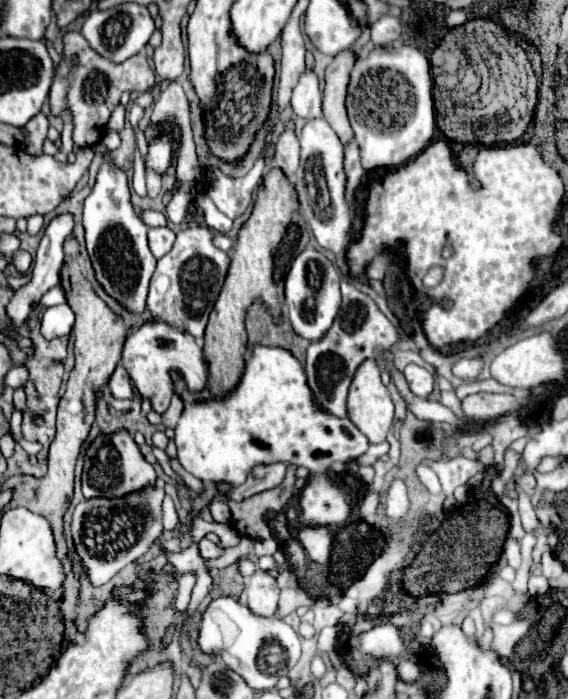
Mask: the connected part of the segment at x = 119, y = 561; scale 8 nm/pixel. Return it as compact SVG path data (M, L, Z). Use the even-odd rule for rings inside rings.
M144 488L138 494L116 500L92 498L76 506L72 516L72 538L94 586L106 584L126 564L140 558L162 534L162 498L156 496L156 490L160 488Z

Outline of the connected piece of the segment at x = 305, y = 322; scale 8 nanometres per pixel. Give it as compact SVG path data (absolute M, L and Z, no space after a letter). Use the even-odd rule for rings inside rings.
M308 246L296 256L286 276L286 308L294 332L310 342L324 338L324 332L328 332L340 310L340 302L340 276L336 266L322 252Z

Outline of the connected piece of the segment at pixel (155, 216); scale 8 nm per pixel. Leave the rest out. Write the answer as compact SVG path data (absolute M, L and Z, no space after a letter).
M146 210L146 212L142 214L142 220L144 220L148 226L166 226L166 224L168 224L166 216L164 216L162 212L154 212L154 210Z

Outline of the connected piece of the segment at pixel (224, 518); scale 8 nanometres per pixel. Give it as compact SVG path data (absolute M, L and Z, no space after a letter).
M214 500L214 502L210 504L210 514L212 514L212 518L214 518L216 522L230 522L230 508L228 508L226 502Z

